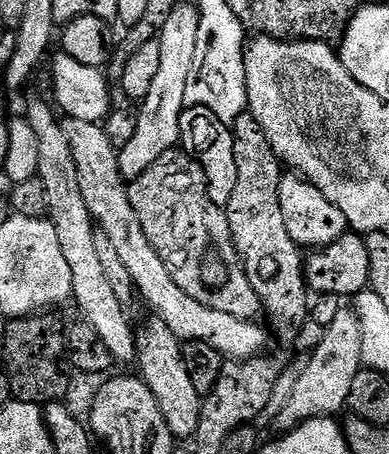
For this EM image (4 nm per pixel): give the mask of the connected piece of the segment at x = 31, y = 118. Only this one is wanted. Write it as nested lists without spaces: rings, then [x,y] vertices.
[[[37,98],[41,100],[31,100],[27,104],[27,112],[25,112],[25,118],[29,122],[29,126],[33,126],[33,134],[37,134],[37,146],[41,146],[41,158],[39,159],[39,175],[37,179],[42,182],[45,186],[45,198],[49,198],[49,206],[47,207],[47,216],[49,217],[51,224],[57,230],[57,242],[61,242],[61,254],[65,254],[65,262],[69,262],[69,270],[73,273],[73,290],[71,291],[73,297],[73,304],[76,304],[78,315],[84,316],[89,322],[89,326],[93,326],[93,330],[97,330],[97,338],[101,338],[101,342],[105,342],[105,346],[108,347],[109,352],[111,354],[112,361],[118,362],[119,360],[123,364],[127,364],[136,359],[137,356],[137,332],[136,329],[131,329],[131,320],[127,317],[129,314],[128,309],[123,307],[121,302],[117,300],[115,294],[113,294],[113,289],[109,286],[108,279],[105,278],[104,269],[100,265],[99,255],[96,253],[96,239],[94,238],[94,234],[97,231],[97,225],[94,220],[91,219],[91,215],[89,214],[89,206],[85,206],[85,198],[81,194],[81,182],[77,178],[77,162],[73,162],[73,150],[69,144],[69,138],[66,137],[66,130],[64,125],[60,123],[58,120],[55,121],[55,116],[57,117],[57,112],[54,107],[50,103],[49,105],[43,101],[43,98]]]

